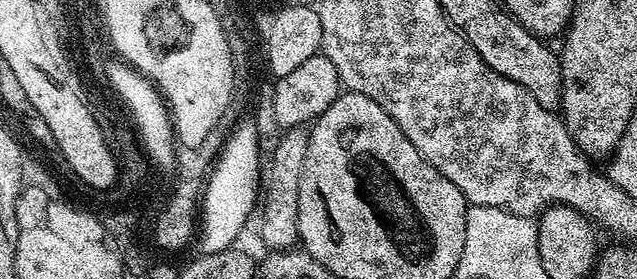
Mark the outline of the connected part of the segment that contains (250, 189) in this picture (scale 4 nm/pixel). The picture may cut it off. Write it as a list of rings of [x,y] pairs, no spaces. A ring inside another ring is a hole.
[[[248,115],[241,116],[226,138],[222,151],[211,168],[210,179],[204,185],[198,231],[199,250],[202,253],[216,254],[231,248],[253,209],[255,212],[260,195],[260,156],[262,150],[254,120]]]

